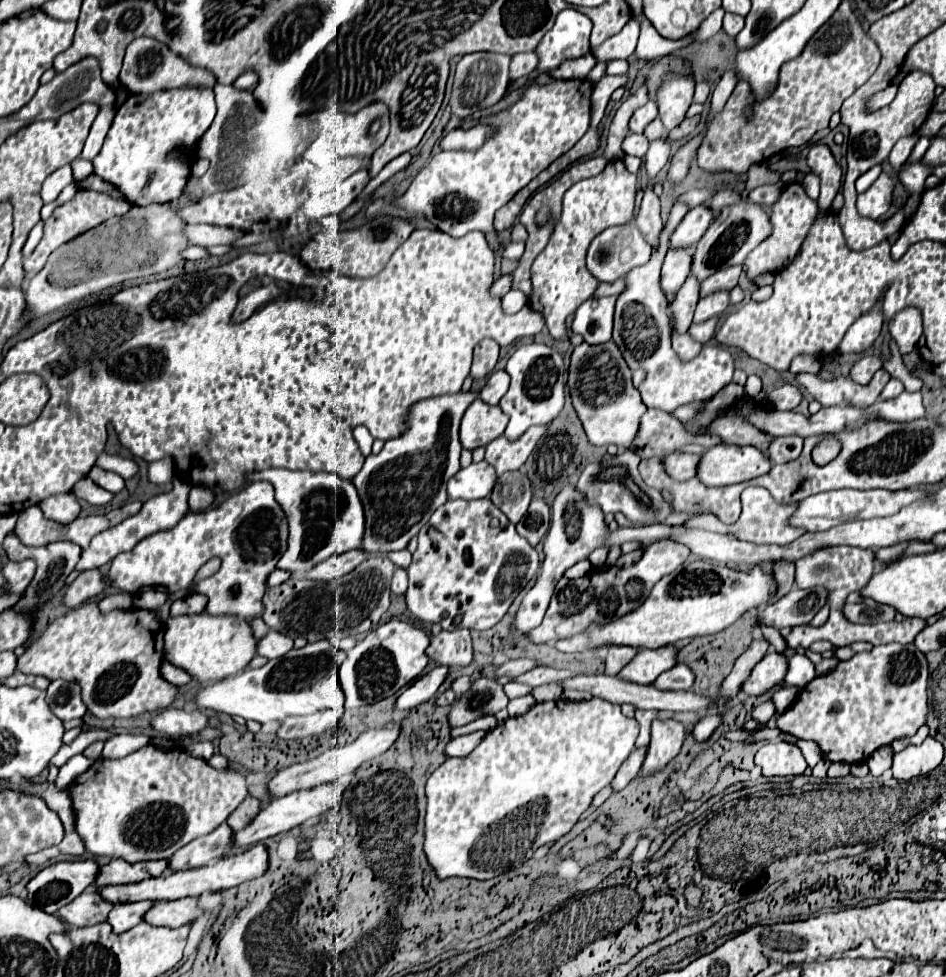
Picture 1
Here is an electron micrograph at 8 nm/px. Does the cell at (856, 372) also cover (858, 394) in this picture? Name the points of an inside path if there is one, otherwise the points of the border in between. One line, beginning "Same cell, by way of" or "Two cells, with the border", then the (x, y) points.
Two cells, with the border (849, 376), (856, 383), (860, 385), (867, 385), (871, 381), (872, 375), (874, 375), (879, 369), (883, 367)

